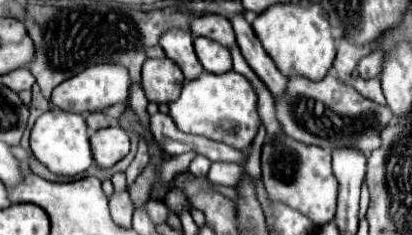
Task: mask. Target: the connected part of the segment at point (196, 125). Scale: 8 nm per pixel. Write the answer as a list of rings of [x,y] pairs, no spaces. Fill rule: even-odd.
[[[233,70],[225,74],[203,72],[197,80],[187,80],[183,84],[181,98],[171,102],[169,110],[171,118],[185,134],[201,134],[237,150],[245,150],[261,126],[261,118],[257,114],[257,92],[245,76]]]

